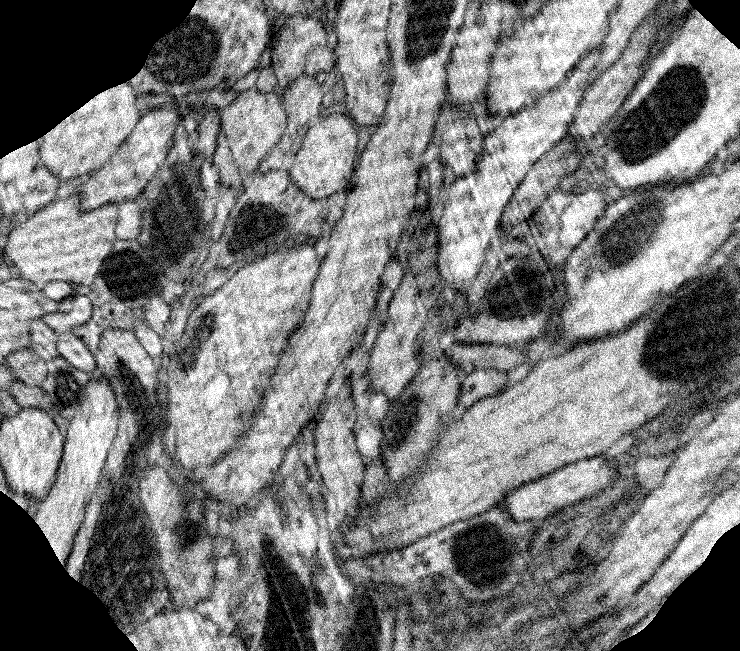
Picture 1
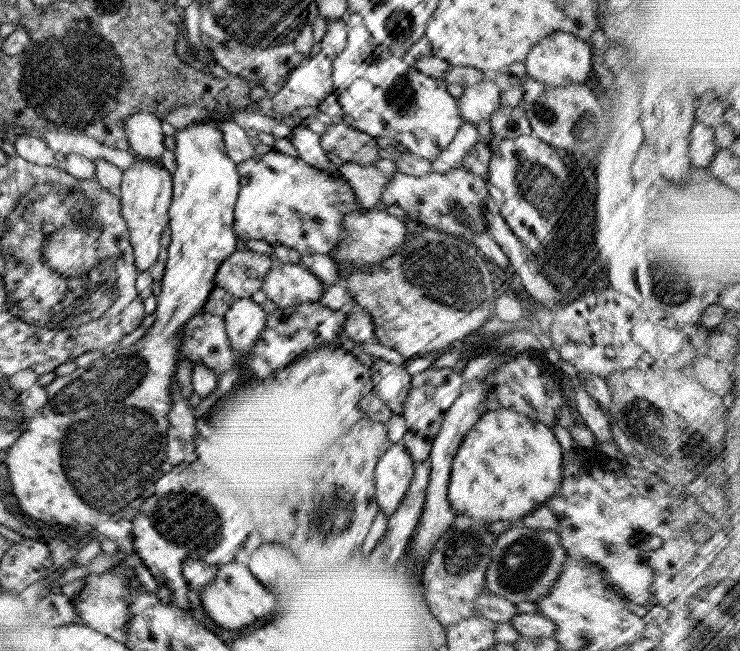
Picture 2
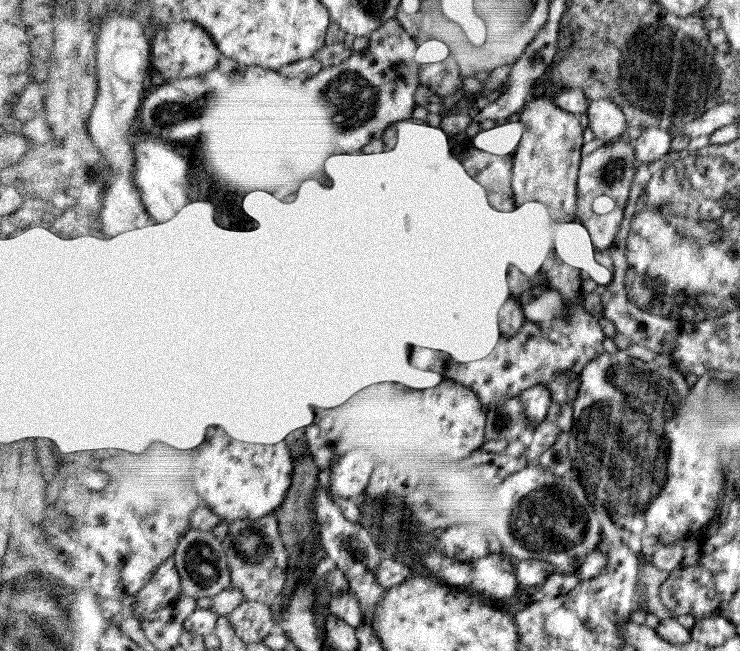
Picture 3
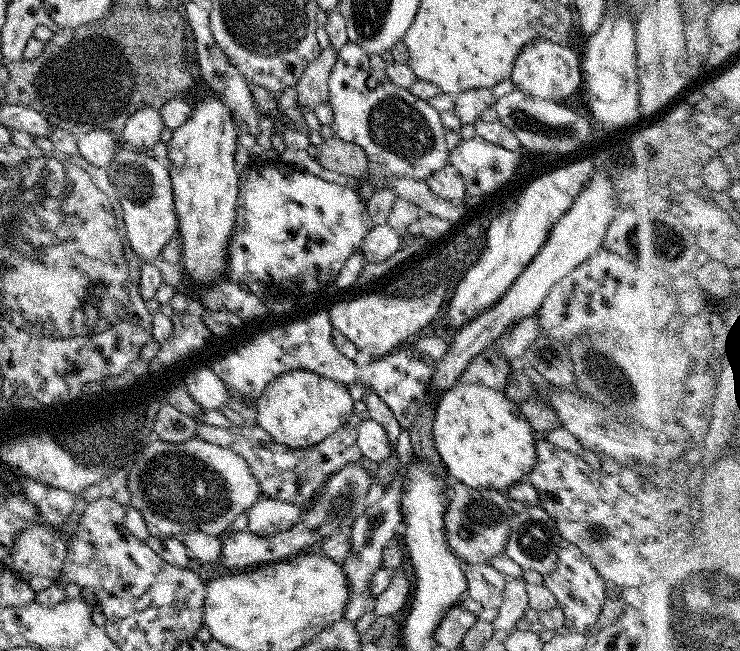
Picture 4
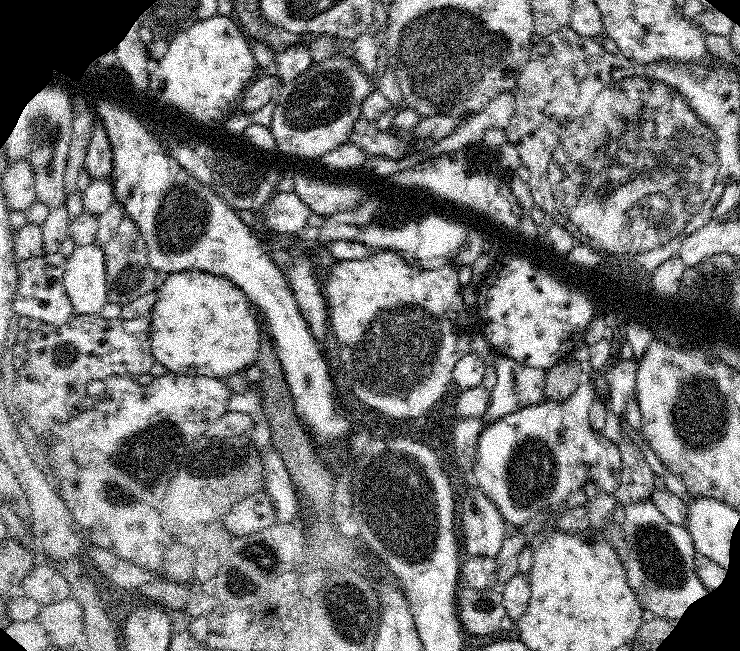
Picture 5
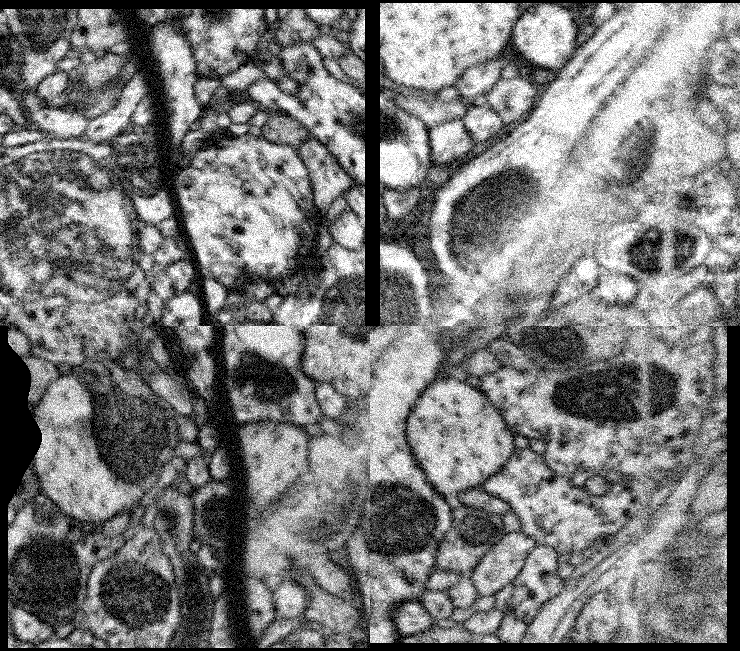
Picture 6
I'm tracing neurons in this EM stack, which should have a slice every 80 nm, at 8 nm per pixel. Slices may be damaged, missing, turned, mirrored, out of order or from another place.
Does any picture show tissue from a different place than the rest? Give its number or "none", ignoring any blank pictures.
1

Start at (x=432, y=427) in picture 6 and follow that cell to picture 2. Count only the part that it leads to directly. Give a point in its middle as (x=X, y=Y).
(x=506, y=465)

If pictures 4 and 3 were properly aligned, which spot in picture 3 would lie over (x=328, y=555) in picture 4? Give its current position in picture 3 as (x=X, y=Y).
(x=407, y=582)

